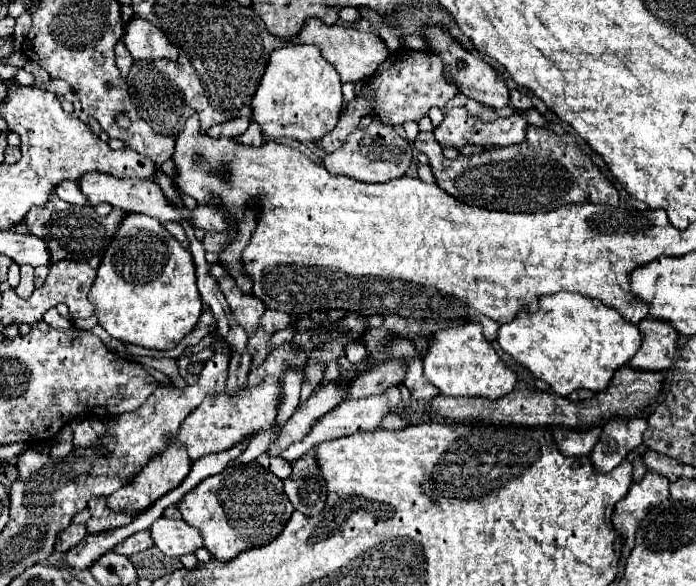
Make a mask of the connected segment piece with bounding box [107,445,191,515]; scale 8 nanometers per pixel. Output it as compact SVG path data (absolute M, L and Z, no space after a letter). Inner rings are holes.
M169 445L161 457L155 457L153 461L149 461L149 465L145 465L145 469L141 469L141 473L135 477L133 483L127 483L123 485L121 489L117 489L113 495L107 497L107 503L109 503L109 509L113 513L119 513L119 511L127 511L131 515L139 515L143 513L145 509L149 509L159 497L163 497L165 493L169 493L171 489L179 487L181 481L187 477L191 469L191 461L183 449L183 445Z

